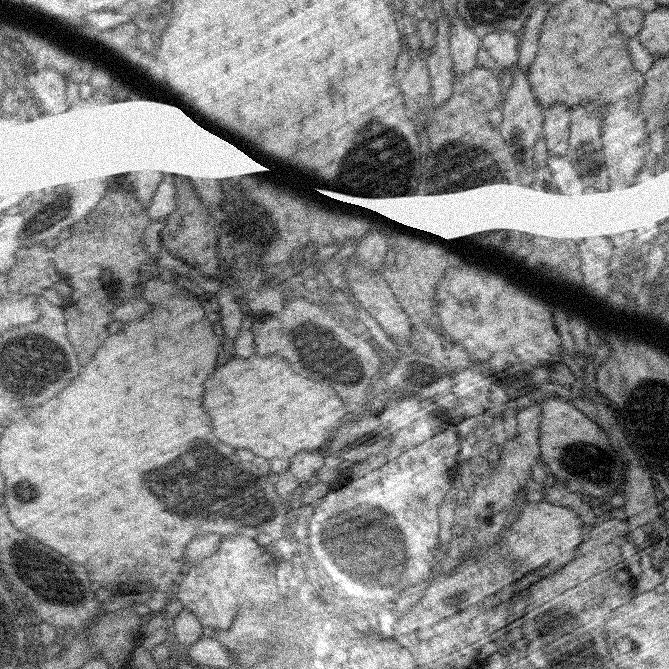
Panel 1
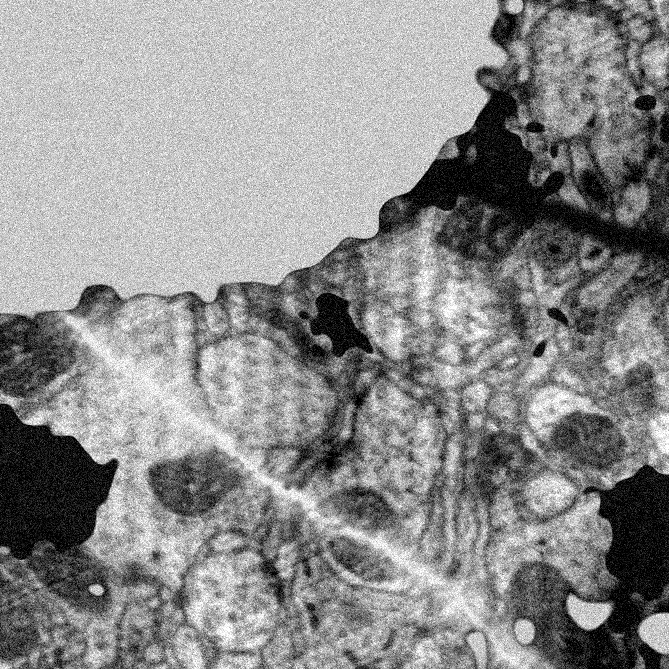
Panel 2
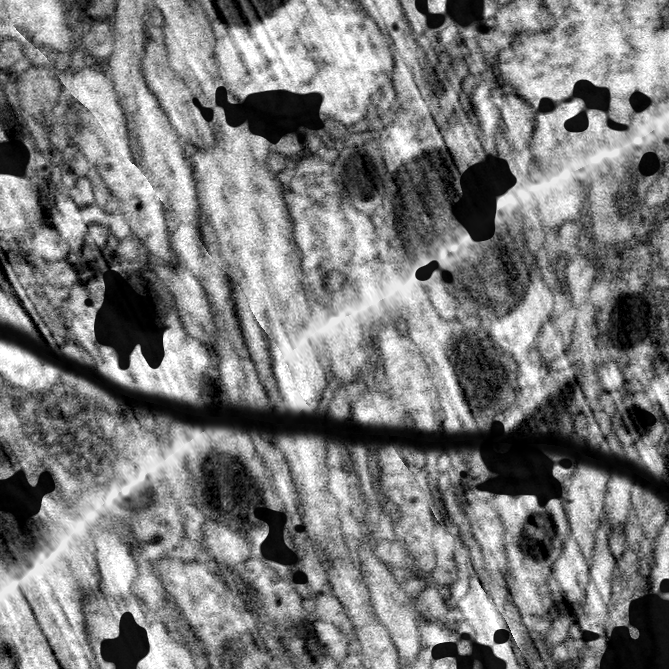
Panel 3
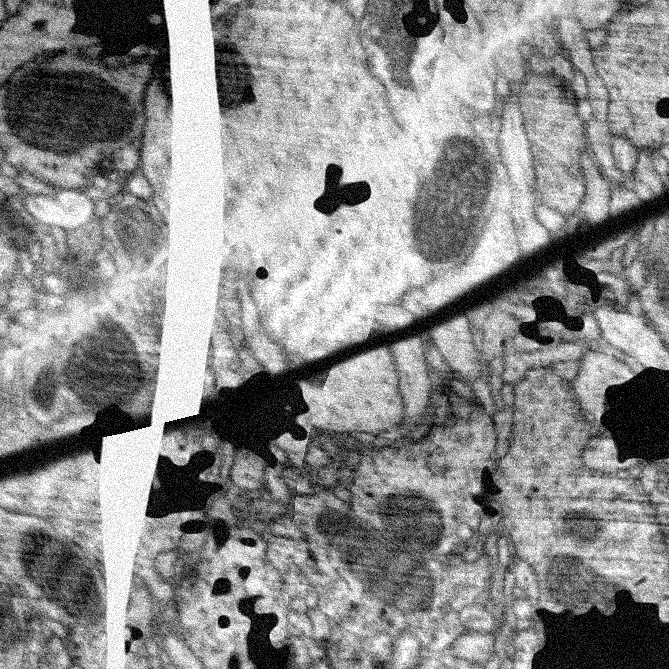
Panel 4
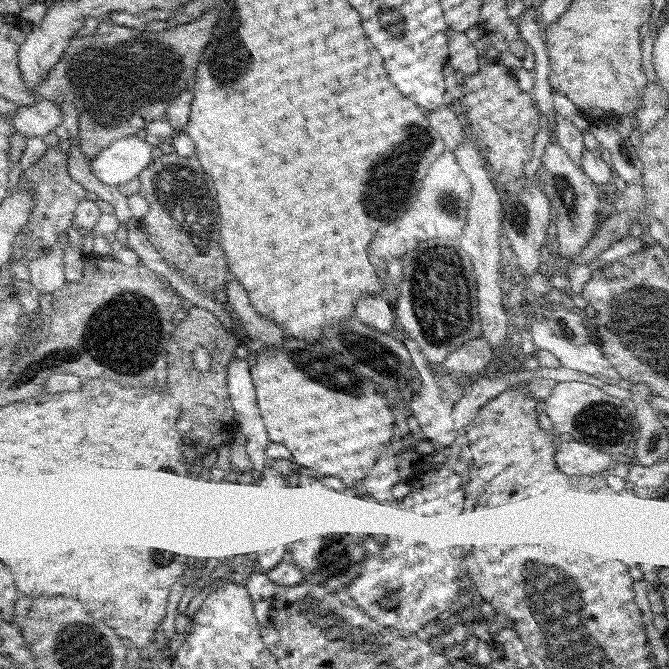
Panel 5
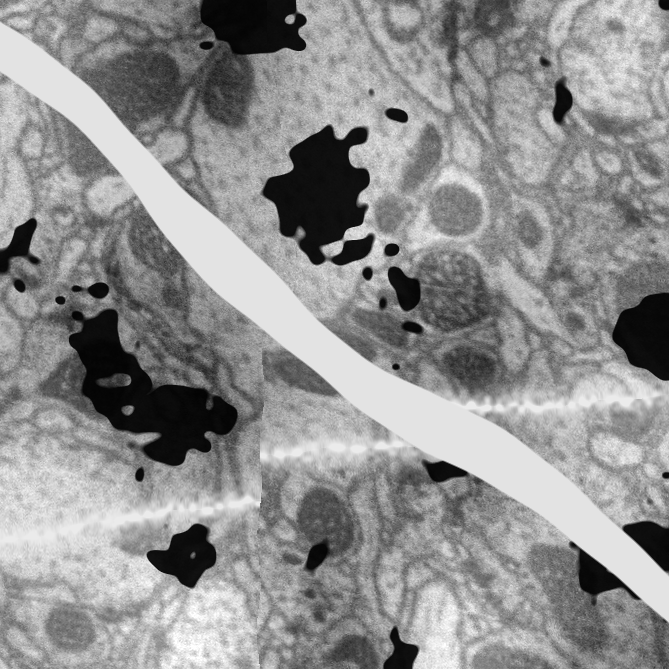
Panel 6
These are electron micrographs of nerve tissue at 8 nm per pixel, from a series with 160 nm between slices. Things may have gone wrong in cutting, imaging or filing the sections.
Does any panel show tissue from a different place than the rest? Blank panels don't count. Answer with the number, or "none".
3

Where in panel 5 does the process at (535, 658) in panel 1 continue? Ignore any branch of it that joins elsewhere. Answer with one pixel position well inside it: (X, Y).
(568, 598)

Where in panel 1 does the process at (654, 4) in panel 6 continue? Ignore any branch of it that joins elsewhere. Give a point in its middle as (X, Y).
(581, 56)

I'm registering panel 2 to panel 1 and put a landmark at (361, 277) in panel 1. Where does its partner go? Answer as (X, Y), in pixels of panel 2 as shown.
(338, 270)

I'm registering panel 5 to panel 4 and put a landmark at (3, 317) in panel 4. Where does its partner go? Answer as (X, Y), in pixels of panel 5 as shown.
(44, 268)

